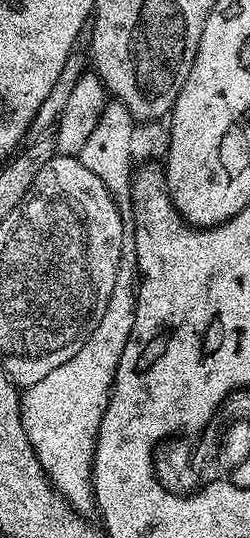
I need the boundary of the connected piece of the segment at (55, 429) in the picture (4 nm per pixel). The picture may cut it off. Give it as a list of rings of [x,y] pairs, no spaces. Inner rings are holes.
[[[124,236],[119,241],[119,270],[115,273],[113,292],[109,296],[109,304],[101,307],[97,321],[92,325],[83,346],[61,368],[53,368],[45,380],[37,380],[37,384],[26,387],[22,391],[19,407],[25,432],[29,436],[29,444],[37,452],[37,460],[47,473],[51,485],[62,494],[64,500],[73,509],[80,512],[94,511],[95,484],[91,469],[95,463],[95,438],[99,435],[101,420],[105,416],[105,408],[111,402],[111,387],[115,385],[115,369],[121,360],[121,352],[129,340],[129,332],[135,319],[135,296],[137,293],[137,263],[135,261],[134,237]]]

